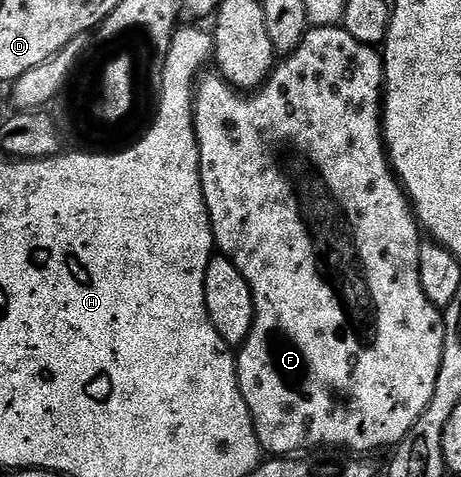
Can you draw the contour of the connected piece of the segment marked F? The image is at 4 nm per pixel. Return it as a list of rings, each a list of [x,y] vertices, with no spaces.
[[[320,25],[308,28],[297,51],[286,54],[272,69],[270,77],[250,95],[234,89],[218,75],[205,77],[198,82],[193,102],[201,191],[205,195],[216,250],[245,275],[245,283],[249,283],[253,295],[253,327],[238,346],[235,366],[241,395],[251,412],[259,444],[271,455],[295,455],[298,449],[315,449],[318,445],[352,449],[355,455],[371,455],[374,449],[390,450],[409,435],[413,423],[421,419],[425,407],[429,407],[429,399],[433,399],[437,375],[443,365],[445,327],[444,314],[433,307],[425,299],[425,291],[421,291],[421,271],[417,271],[421,226],[411,200],[391,168],[391,158],[383,143],[382,52],[376,46],[357,43],[357,39],[339,25]]]

